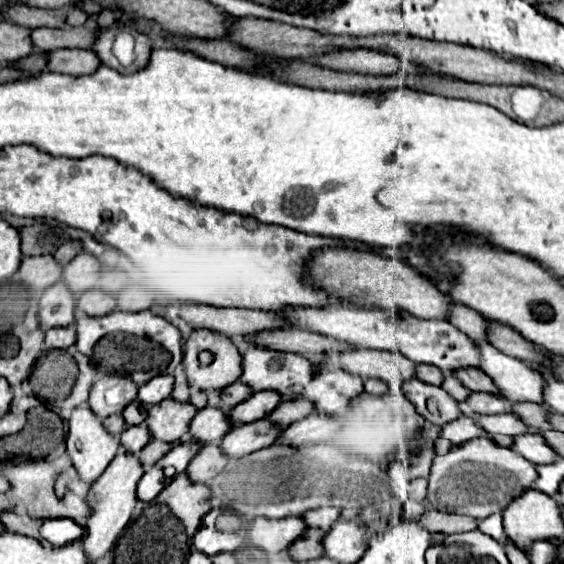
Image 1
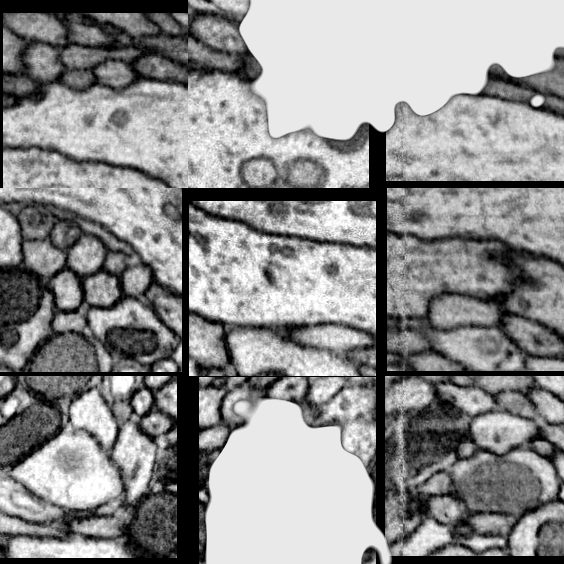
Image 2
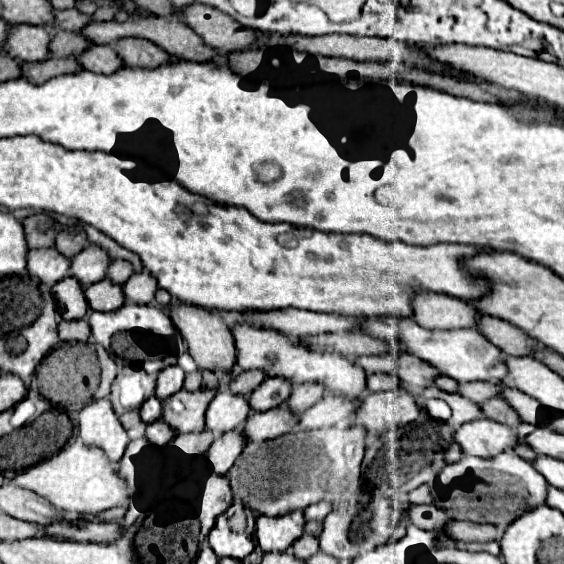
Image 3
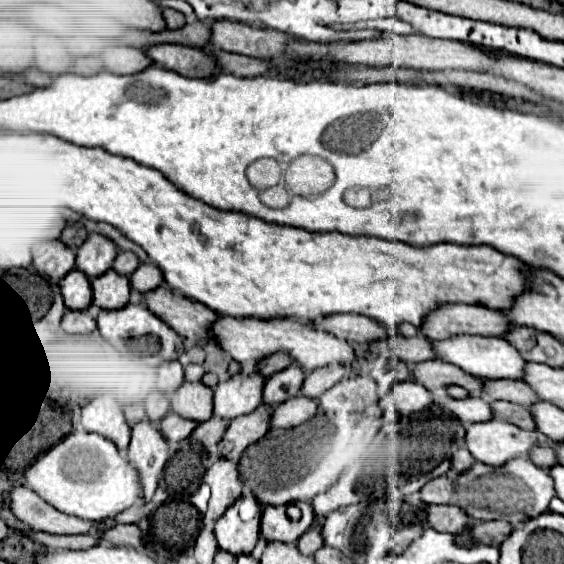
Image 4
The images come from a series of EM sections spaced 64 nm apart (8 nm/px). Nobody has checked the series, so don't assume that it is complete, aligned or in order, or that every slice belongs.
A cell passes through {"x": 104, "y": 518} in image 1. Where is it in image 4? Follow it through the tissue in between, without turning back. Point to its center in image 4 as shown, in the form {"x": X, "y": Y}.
{"x": 149, "y": 450}

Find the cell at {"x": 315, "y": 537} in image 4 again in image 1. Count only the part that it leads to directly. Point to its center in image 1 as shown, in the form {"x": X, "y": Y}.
{"x": 306, "y": 550}

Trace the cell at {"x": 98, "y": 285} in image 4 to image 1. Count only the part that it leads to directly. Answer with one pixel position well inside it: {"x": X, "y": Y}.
{"x": 96, "y": 304}

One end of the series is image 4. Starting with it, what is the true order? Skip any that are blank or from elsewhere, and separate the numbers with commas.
4, 2, 3, 1

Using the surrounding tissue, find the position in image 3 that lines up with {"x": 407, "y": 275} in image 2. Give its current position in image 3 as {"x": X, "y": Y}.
{"x": 396, "y": 280}

